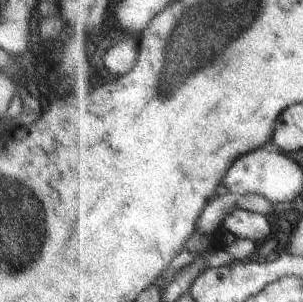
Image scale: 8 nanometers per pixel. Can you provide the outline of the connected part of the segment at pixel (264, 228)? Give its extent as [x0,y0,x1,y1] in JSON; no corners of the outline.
[224,208,273,242]

